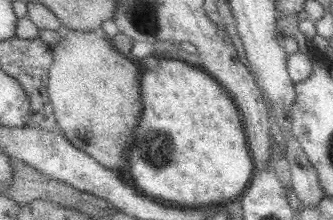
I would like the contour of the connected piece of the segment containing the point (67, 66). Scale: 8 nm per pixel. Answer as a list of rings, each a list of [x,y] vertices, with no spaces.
[[[65,27],[62,30],[63,36],[62,41],[55,45],[56,47],[56,60],[51,70],[51,81],[50,81],[50,94],[52,95],[53,104],[56,106],[56,116],[58,117],[60,127],[64,134],[79,148],[87,153],[90,153],[95,159],[98,159],[105,167],[113,168],[123,167],[127,161],[129,161],[129,153],[131,151],[131,143],[135,141],[135,133],[137,133],[137,127],[141,123],[141,115],[143,115],[144,105],[144,89],[142,86],[143,75],[141,74],[141,67],[137,65],[137,60],[134,57],[125,55],[118,47],[114,44],[114,40],[107,35],[104,31],[81,31],[72,29],[71,27]]]

